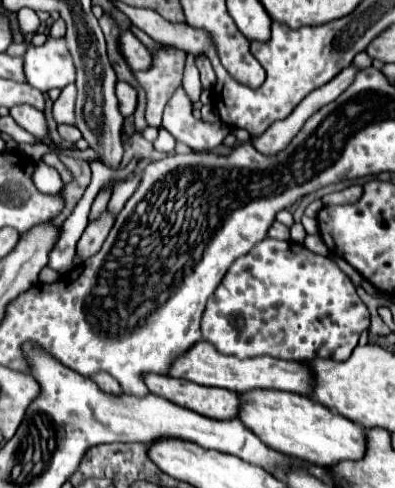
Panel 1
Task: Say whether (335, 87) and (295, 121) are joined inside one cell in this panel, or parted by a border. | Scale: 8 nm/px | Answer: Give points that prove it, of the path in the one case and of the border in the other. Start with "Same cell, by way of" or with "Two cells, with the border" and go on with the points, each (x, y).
Same cell, by way of (315, 100)

